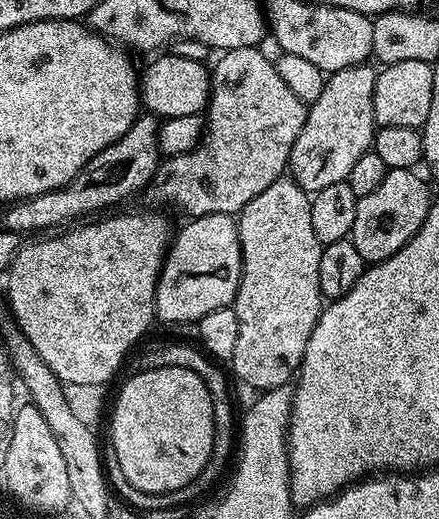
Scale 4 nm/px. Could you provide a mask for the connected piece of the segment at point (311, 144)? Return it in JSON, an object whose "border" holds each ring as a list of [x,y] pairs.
{"border":[[[371,64],[332,70],[326,75],[321,96],[317,96],[317,100],[307,106],[305,124],[293,140],[287,165],[291,181],[306,190],[308,195],[317,193],[321,188],[329,188],[329,184],[334,182],[346,182],[349,172],[353,172],[353,164],[357,164],[357,160],[361,160],[361,156],[372,149],[377,129],[373,116],[373,88],[376,77],[376,67]]]}

